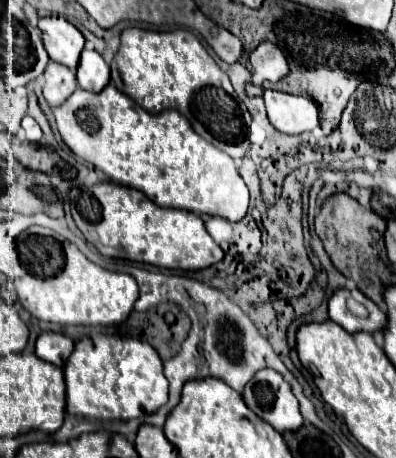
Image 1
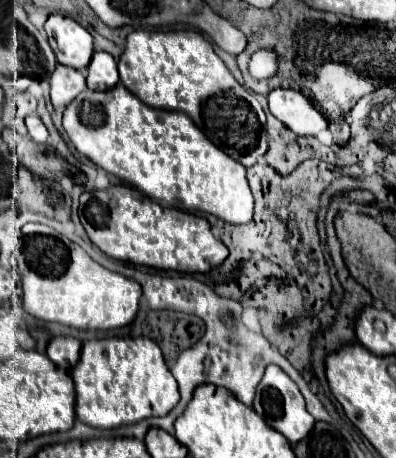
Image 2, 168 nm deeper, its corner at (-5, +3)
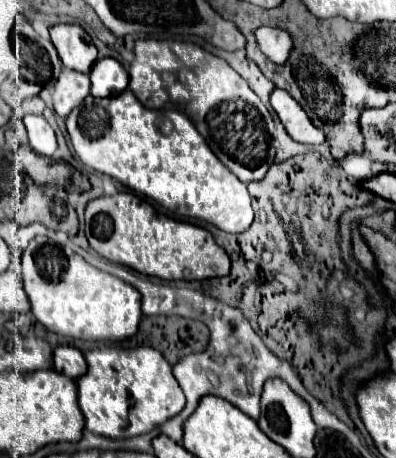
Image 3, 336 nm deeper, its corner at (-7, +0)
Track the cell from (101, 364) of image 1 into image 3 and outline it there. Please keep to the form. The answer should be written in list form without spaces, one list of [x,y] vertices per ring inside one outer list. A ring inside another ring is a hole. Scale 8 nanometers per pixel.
[[[142,345],[135,349],[119,349],[118,346],[105,346],[90,350],[85,355],[85,359],[89,369],[83,375],[83,379],[77,379],[77,395],[79,395],[79,407],[85,415],[85,427],[91,433],[97,433],[109,439],[137,437],[155,429],[167,419],[179,415],[181,409],[185,407],[185,395],[171,373],[171,365],[153,347]]]

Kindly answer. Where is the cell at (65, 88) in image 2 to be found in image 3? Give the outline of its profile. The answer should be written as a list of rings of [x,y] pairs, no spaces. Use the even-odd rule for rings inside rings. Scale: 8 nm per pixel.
[[[63,69],[55,85],[55,93],[53,93],[55,113],[65,119],[89,93],[91,93],[89,75],[83,75],[71,69]]]

